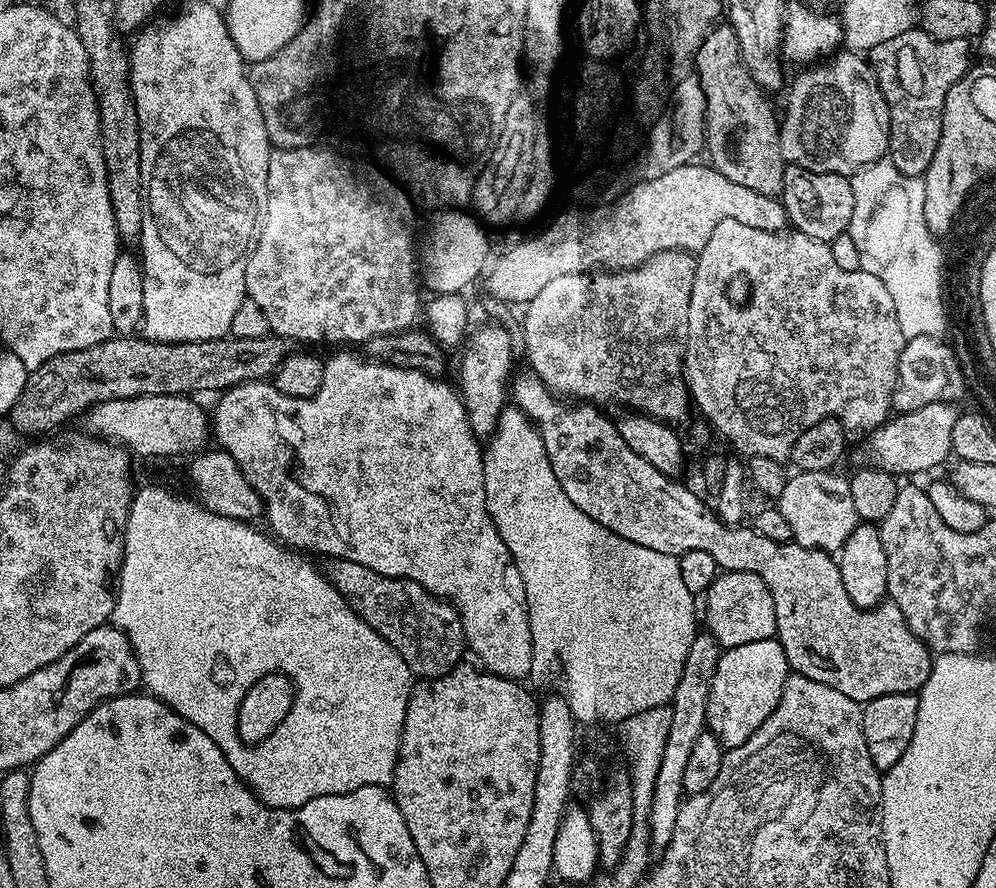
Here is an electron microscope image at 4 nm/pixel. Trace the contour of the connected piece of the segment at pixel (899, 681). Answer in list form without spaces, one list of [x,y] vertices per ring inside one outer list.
[[[524,370],[524,373],[520,377],[518,376],[514,380],[514,396],[516,392],[516,400],[514,400],[515,407],[519,408],[539,428],[540,437],[546,446],[546,458],[554,470],[554,478],[558,478],[558,486],[562,486],[566,498],[570,498],[570,502],[574,502],[574,506],[578,506],[578,510],[582,510],[582,514],[594,518],[594,522],[598,522],[606,530],[610,530],[614,534],[618,534],[638,546],[647,546],[649,550],[658,550],[658,554],[670,554],[679,558],[685,556],[690,550],[706,550],[706,554],[710,554],[710,558],[714,558],[717,569],[724,572],[753,572],[754,574],[758,574],[758,578],[762,578],[762,582],[766,582],[766,590],[770,590],[770,598],[774,598],[776,636],[788,659],[788,667],[795,675],[805,676],[814,682],[822,682],[822,686],[834,686],[834,690],[846,694],[846,698],[857,702],[867,702],[874,698],[882,698],[886,694],[919,693],[921,686],[926,682],[926,678],[930,678],[934,656],[930,649],[912,633],[910,626],[906,626],[906,618],[902,618],[902,610],[898,610],[898,606],[892,600],[885,599],[883,602],[877,604],[875,608],[859,608],[858,606],[854,606],[854,602],[850,602],[850,594],[846,594],[846,586],[842,586],[842,574],[840,573],[839,563],[829,553],[817,548],[807,548],[795,542],[790,544],[770,542],[770,538],[762,538],[762,534],[758,534],[755,527],[752,526],[724,525],[715,511],[709,505],[708,508],[704,505],[704,500],[698,493],[691,492],[684,484],[679,484],[681,482],[679,479],[662,474],[662,470],[654,470],[654,466],[650,466],[650,462],[646,462],[646,458],[638,458],[638,454],[634,454],[634,450],[630,450],[630,446],[626,446],[626,442],[618,434],[615,423],[611,419],[608,421],[600,413],[603,411],[599,407],[591,406],[586,402],[577,404],[565,402],[563,399],[557,398],[531,371]]]

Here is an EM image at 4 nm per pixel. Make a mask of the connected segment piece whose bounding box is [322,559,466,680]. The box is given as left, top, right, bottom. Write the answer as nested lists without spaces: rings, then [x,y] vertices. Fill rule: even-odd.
[[[333,559],[328,565],[323,565],[322,571],[328,580],[336,587],[338,594],[344,596],[344,600],[360,615],[360,620],[366,622],[375,632],[385,640],[406,662],[406,666],[412,671],[413,677],[420,680],[433,680],[442,674],[452,671],[461,663],[460,655],[465,655],[466,645],[464,631],[460,615],[456,609],[446,600],[434,596],[413,580],[404,580],[401,576],[383,576],[358,562]]]

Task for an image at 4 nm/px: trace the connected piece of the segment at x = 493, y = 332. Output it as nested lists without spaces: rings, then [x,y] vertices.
[[[488,324],[485,328],[480,328],[476,333],[469,335],[463,341],[462,349],[464,353],[460,356],[460,388],[458,384],[458,395],[464,402],[464,409],[468,415],[468,421],[472,427],[472,433],[478,438],[491,437],[496,431],[501,414],[504,413],[506,401],[504,395],[510,392],[510,377],[512,372],[512,336],[504,328],[499,328],[496,324]]]

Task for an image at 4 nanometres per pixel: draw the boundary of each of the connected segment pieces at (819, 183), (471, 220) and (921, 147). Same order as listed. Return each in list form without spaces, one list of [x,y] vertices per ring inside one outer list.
[[[796,170],[786,180],[786,207],[788,219],[795,231],[815,240],[831,242],[845,235],[854,218],[854,190],[847,175],[835,172],[806,172]]]
[[[444,210],[440,217],[432,224],[428,232],[428,253],[422,256],[422,276],[428,279],[428,284],[436,294],[460,294],[464,287],[485,271],[488,256],[488,236],[485,225],[475,215],[467,216],[464,210]]]
[[[917,26],[874,49],[876,80],[892,111],[890,159],[902,174],[923,177],[934,162],[942,138],[946,94],[968,74],[968,46],[968,40],[935,40]]]

